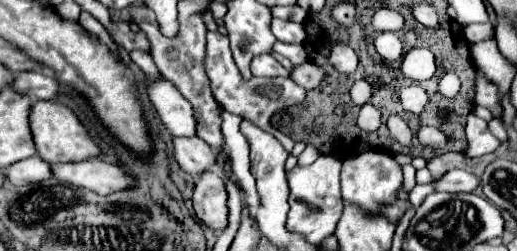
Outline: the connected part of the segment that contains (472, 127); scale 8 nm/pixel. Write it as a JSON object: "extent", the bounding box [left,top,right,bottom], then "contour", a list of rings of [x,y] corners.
{"extent":[463,113,499,159],"contour":[[[473,113],[467,117],[465,131],[467,131],[467,149],[463,151],[463,155],[467,159],[477,159],[477,157],[489,155],[499,147],[499,141],[487,129],[487,121],[479,119]]]}

